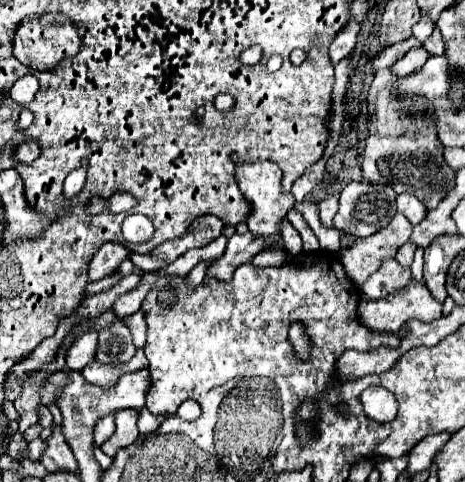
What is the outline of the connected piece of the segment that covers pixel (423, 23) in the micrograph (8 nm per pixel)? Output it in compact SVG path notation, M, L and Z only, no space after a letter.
M422 16L420 18L420 22L414 26L414 36L420 40L420 42L424 42L430 34L432 34L432 30L434 30L434 22L430 20L430 16Z

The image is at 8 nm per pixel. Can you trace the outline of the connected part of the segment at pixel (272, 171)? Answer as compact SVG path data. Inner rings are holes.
M236 156L232 157L235 164L234 176L240 186L240 192L244 198L248 198L248 204L252 204L252 218L246 218L246 226L256 236L272 236L280 232L280 220L288 214L288 210L294 206L292 194L282 194L282 170L274 162L239 162Z

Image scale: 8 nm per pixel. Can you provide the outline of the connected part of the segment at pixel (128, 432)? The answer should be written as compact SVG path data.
M118 410L116 412L116 432L110 440L106 440L100 450L108 456L116 456L116 452L124 446L130 446L138 438L138 410Z

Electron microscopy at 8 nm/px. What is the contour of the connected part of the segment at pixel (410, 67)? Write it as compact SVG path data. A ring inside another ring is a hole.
M414 48L414 50L410 50L402 60L398 60L394 66L392 66L392 70L394 70L394 74L398 74L398 76L410 76L410 74L416 74L422 66L424 66L424 62L430 58L430 52L426 52L424 48Z

